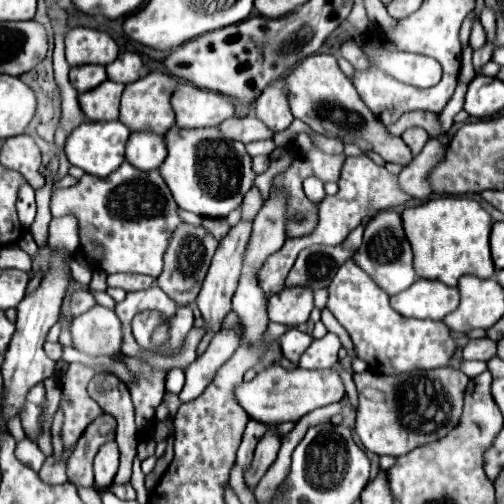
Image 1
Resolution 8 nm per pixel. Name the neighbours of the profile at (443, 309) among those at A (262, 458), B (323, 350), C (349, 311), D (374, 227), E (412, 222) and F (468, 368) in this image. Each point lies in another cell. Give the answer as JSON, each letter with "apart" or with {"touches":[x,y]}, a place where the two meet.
{"A":"apart","B":"apart","C":{"touches":[410,317]},"D":{"touches":[404,289]},"E":{"touches":[438,280]},"F":"apart"}

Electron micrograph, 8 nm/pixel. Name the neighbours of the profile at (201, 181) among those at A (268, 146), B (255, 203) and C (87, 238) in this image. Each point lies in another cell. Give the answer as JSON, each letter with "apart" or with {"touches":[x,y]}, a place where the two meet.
{"A":{"touches":[248,151]},"B":{"touches":[245,195]},"C":{"touches":[168,188]}}

